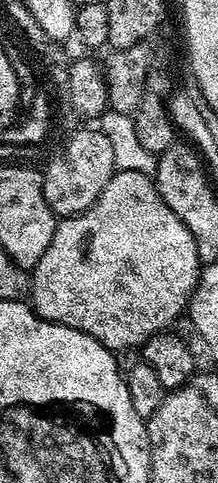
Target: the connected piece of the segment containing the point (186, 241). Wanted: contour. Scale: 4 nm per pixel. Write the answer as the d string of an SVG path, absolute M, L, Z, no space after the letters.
M117 170L112 179L102 188L98 200L88 210L75 214L72 218L62 218L56 223L54 240L50 240L50 248L42 252L42 260L30 272L30 305L36 311L36 315L46 319L47 322L62 324L66 328L74 328L102 344L106 349L113 352L122 348L140 348L150 336L165 333L169 328L179 323L182 315L188 309L188 303L192 300L192 294L196 291L196 283L200 281L202 263L198 256L198 248L194 244L194 236L190 236L190 228L170 212L166 200L158 192L155 181L142 171Z

